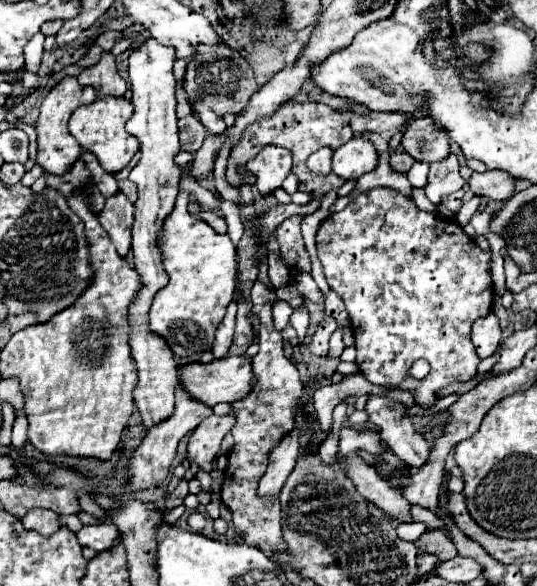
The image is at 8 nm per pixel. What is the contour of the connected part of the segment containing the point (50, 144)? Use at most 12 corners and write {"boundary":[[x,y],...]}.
{"boundary":[[77,78],[51,88],[35,126],[37,164],[67,174],[81,156],[67,130],[73,110],[95,102]]}

